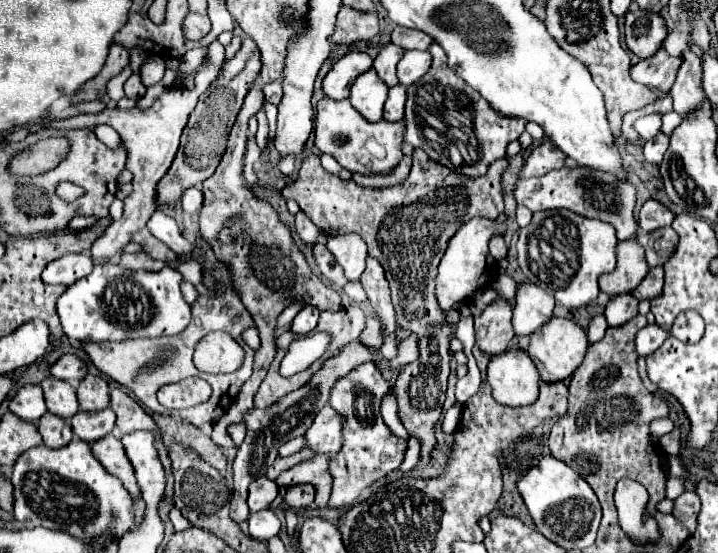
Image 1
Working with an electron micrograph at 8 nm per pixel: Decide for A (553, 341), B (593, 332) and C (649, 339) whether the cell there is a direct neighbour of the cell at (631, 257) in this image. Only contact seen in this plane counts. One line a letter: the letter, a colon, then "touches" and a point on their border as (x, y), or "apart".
A: apart
B: apart
C: apart

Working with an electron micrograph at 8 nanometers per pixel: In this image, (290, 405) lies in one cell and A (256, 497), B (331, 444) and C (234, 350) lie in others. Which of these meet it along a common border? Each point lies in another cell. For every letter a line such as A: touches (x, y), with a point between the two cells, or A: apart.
A: touches (248, 492)
B: touches (313, 418)
C: apart

